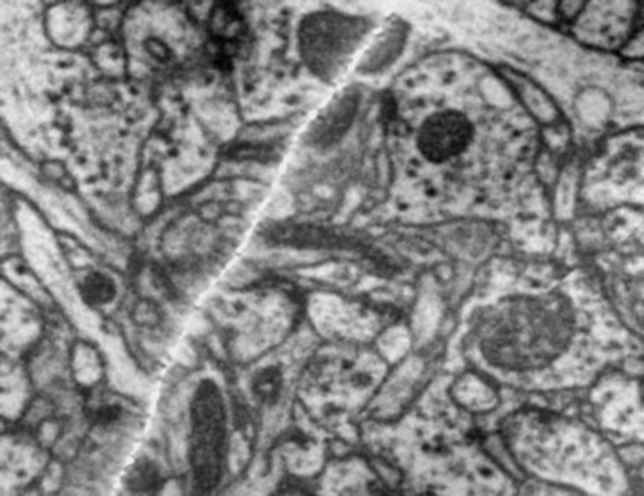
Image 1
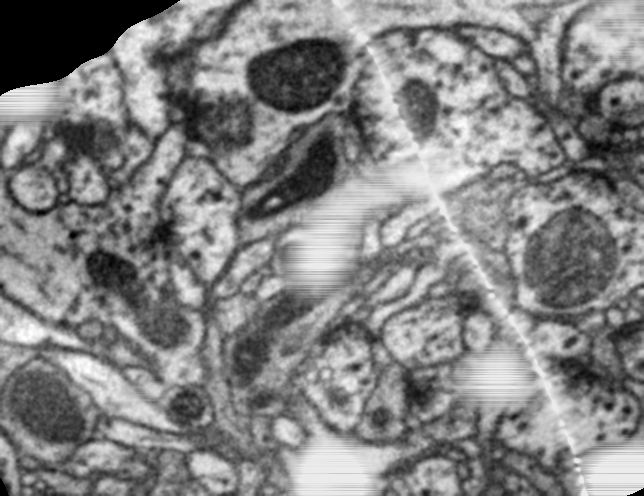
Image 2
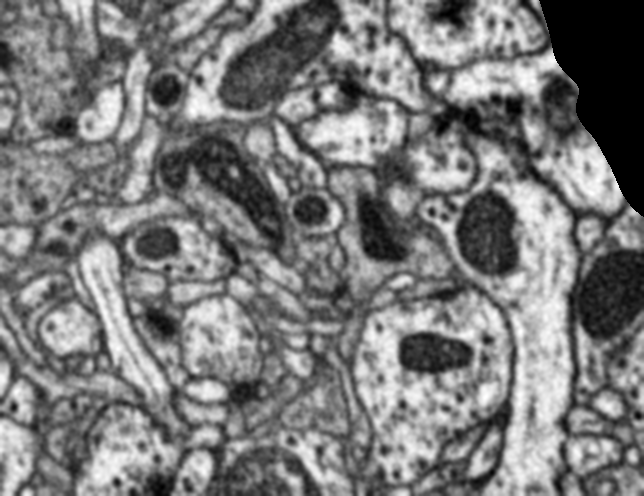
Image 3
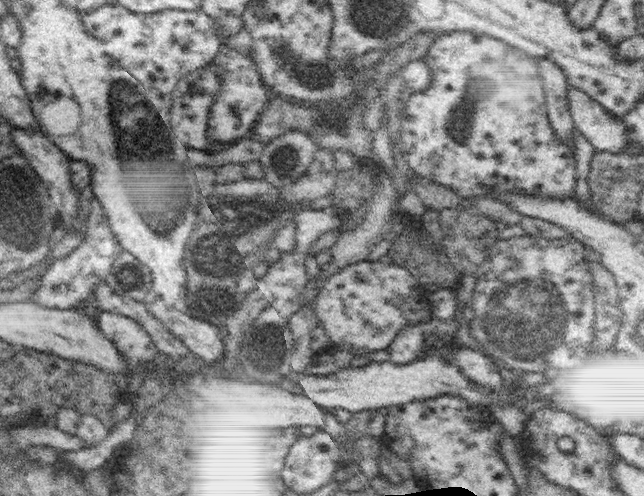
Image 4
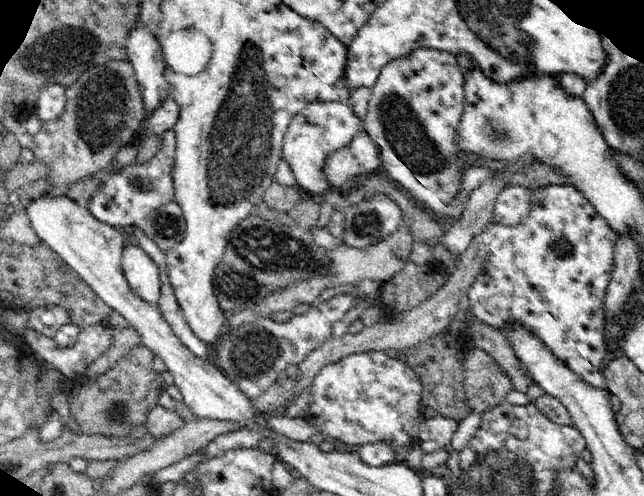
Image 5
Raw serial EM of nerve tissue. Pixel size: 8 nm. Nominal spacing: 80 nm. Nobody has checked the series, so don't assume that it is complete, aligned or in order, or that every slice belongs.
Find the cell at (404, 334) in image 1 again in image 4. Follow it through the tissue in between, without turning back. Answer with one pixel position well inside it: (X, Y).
(405, 349)

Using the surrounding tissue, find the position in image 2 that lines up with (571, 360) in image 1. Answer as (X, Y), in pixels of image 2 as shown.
(624, 268)

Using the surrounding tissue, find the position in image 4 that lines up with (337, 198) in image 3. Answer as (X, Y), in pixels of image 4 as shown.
(283, 137)

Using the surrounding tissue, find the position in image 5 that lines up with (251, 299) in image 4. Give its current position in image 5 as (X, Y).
(264, 302)

